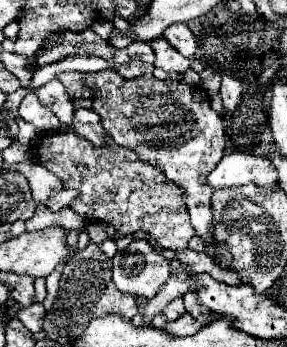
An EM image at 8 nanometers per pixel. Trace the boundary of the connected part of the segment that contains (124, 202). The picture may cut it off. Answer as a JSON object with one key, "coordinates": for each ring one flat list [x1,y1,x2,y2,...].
{"coordinates":[[48,133,34,147,34,157,50,173,64,181,64,187,78,189,78,199,72,201,72,209,84,219,106,221,116,227,116,237,144,231,162,249,186,251,188,241,196,235,190,225,190,215,182,199,182,191,172,183,158,167,146,165,138,155,126,147,114,147,108,137,106,147,94,147,76,133]]}

